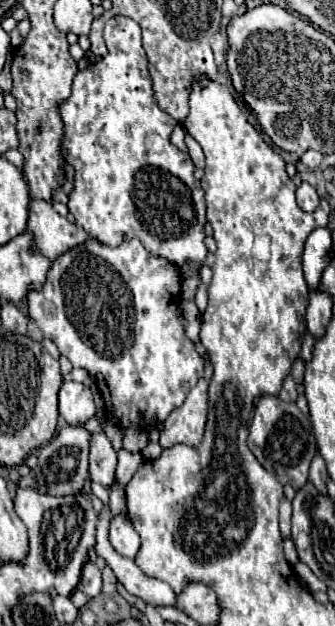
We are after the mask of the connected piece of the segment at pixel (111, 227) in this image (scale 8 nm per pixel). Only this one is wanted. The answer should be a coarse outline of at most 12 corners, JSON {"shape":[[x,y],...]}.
{"shape":[[140,26],[58,104],[68,210],[102,244],[202,264],[204,192]]}

